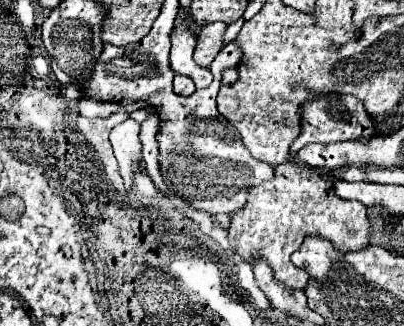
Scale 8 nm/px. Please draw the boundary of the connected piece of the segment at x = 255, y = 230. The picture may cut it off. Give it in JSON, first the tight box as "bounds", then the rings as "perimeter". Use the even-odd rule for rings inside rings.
{"bounds":[229,163,369,289],"perimeter":[[[285,163],[275,167],[275,177],[249,189],[247,203],[233,213],[229,227],[229,243],[245,261],[255,257],[265,259],[277,281],[289,289],[305,289],[307,273],[291,263],[291,253],[301,247],[305,235],[317,233],[329,239],[341,251],[361,249],[369,243],[369,219],[367,207],[359,201],[345,201],[333,193],[327,181],[297,163]]]}

